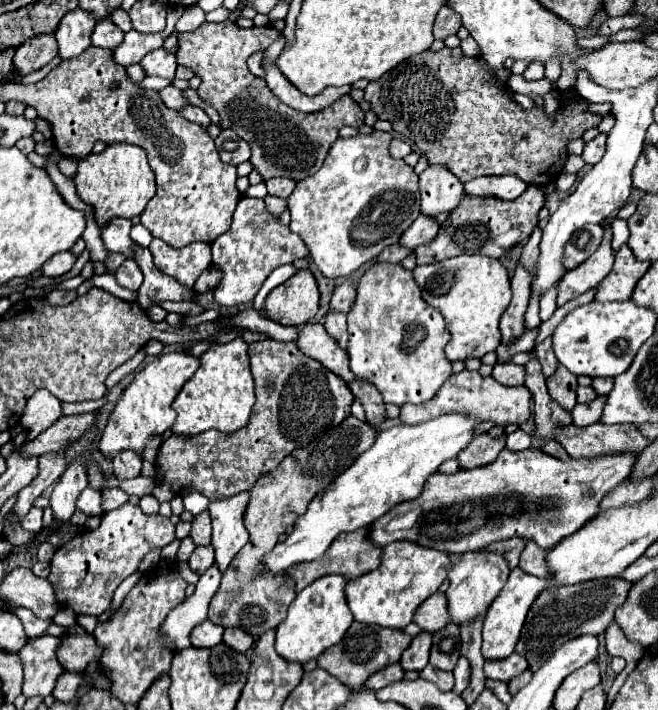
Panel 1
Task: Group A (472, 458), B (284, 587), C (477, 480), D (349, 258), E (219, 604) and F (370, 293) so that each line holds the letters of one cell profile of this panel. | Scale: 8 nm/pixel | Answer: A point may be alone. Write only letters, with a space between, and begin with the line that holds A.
A
B E
C
D
F

